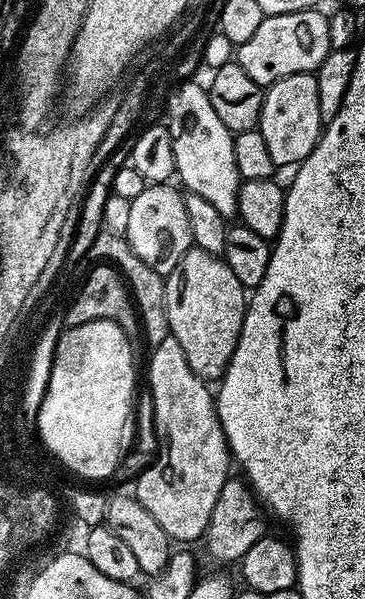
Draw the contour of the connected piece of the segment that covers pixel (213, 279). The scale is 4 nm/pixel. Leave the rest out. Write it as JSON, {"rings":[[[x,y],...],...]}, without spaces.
{"rings":[[[191,246],[184,253],[184,257],[180,257],[180,265],[176,265],[176,269],[172,269],[172,273],[165,276],[165,281],[170,334],[176,337],[176,341],[180,341],[180,349],[184,349],[184,357],[188,357],[188,365],[192,365],[194,373],[207,381],[221,380],[222,374],[232,361],[232,353],[238,344],[242,322],[246,316],[247,288],[240,285],[236,273],[228,269],[221,255],[213,255],[196,246]]]}

